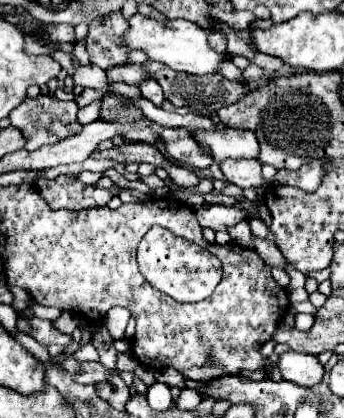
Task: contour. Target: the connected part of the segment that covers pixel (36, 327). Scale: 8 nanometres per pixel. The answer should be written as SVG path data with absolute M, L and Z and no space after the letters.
M33 317L33 319L19 319L17 327L19 327L19 331L31 335L33 339L37 339L39 343L43 343L47 347L49 345L63 345L65 347L65 345L71 343L71 335L61 333L53 325L53 321L47 321L47 319L37 319L37 317Z

